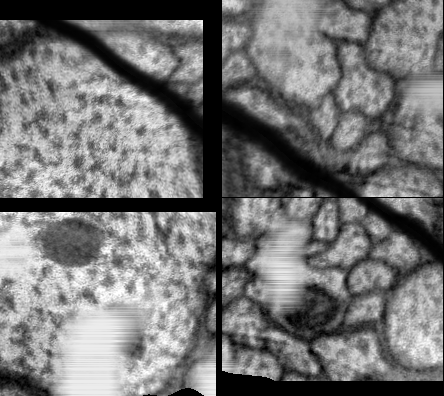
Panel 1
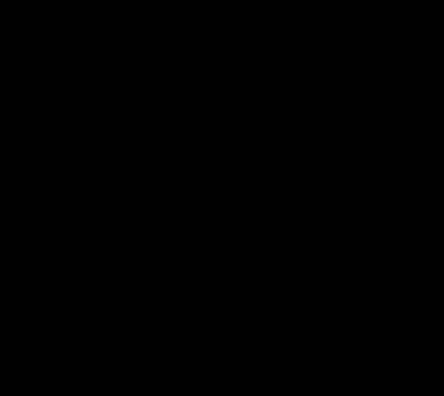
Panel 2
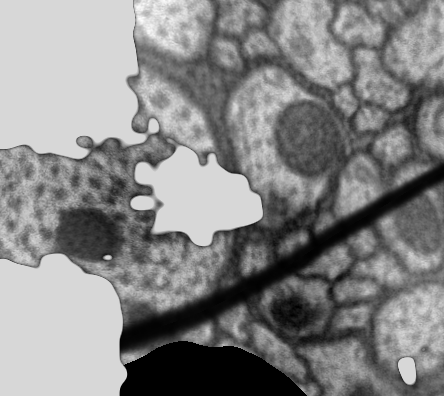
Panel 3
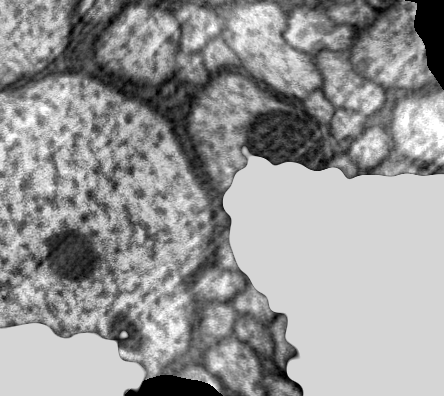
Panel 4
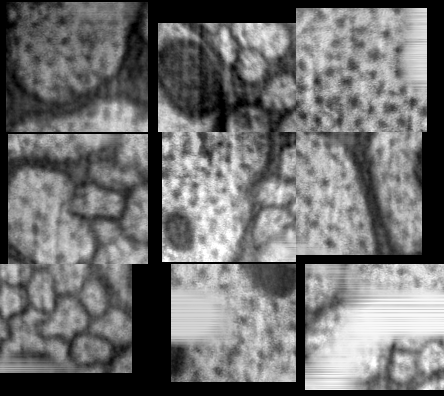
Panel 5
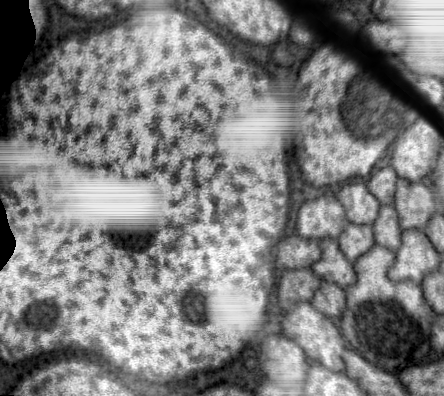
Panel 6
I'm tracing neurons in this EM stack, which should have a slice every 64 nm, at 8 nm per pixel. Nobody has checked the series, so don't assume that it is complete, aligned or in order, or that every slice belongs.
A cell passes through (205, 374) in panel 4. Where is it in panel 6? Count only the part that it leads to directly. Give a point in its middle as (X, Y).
(282, 361)

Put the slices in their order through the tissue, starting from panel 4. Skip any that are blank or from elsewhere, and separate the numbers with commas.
4, 3, 1, 5, 6

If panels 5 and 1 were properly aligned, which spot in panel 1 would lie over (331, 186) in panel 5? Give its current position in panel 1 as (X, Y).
(149, 129)

